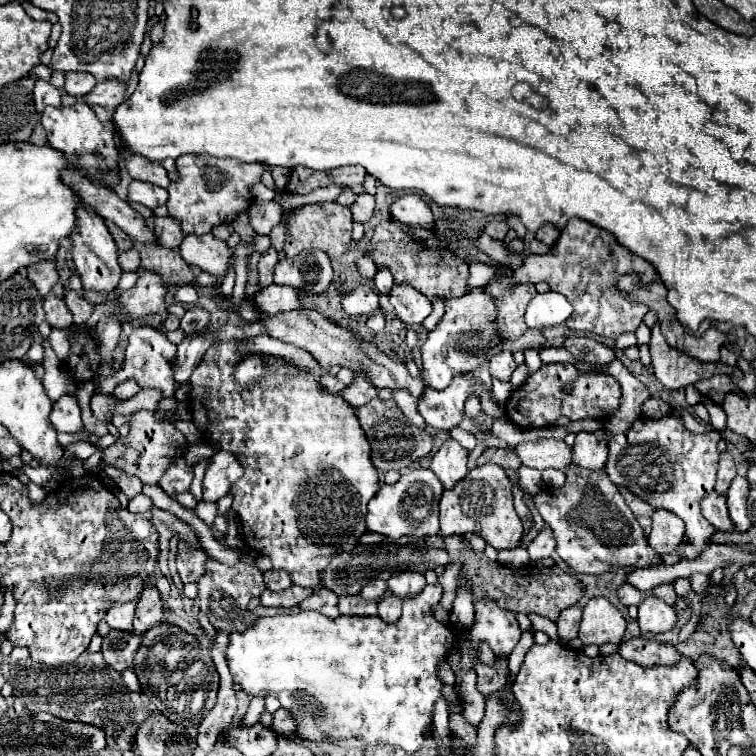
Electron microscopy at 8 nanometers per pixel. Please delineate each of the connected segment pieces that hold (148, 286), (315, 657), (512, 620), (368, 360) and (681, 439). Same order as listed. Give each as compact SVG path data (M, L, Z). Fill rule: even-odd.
M142 270L136 286L120 294L120 302L122 302L122 308L126 310L126 314L130 314L134 318L144 318L148 314L164 316L166 290L168 290L168 284L162 280L160 274L156 274L152 270Z
M427 585L422 594L418 594L416 598L408 598L404 600L404 612L400 616L400 620L396 624L386 624L382 622L378 616L338 616L336 620L330 620L326 616L320 616L318 612L296 612L296 614L278 614L272 618L260 618L256 620L252 626L248 626L244 632L232 632L230 634L230 644L226 648L226 664L230 668L230 674L234 678L234 684L244 690L250 696L278 696L278 700L282 702L282 708L290 710L298 722L298 734L310 742L320 742L320 740L328 740L328 742L342 742L342 740L358 740L364 744L392 744L392 746L402 746L406 752L416 752L422 742L424 742L424 730L430 728L432 724L432 706L434 702L442 696L442 682L436 674L436 662L444 660L444 656L448 654L448 642L450 642L450 652L452 650L460 650L462 652L462 668L472 668L478 658L474 648L466 648L456 640L456 630L450 630L444 622L438 622L432 614L432 606L438 604L443 595L442 586Z
M480 600L476 604L474 626L470 628L470 640L476 644L486 640L494 654L510 654L520 640L520 626L512 612L498 608L492 600Z
M316 310L282 312L282 314L272 316L270 320L262 320L262 324L266 326L266 330L272 338L294 344L294 346L306 350L326 370L332 368L332 366L350 368L352 372L358 372L358 368L366 368L366 376L370 376L370 384L374 384L378 390L380 388L390 388L390 390L402 390L404 388L416 398L420 398L422 392L424 392L426 384L422 379L410 376L406 364L394 362L392 358L382 354L374 342L358 344L358 340L354 340L354 336L350 336L350 332L346 328L334 326L324 316L320 316Z
M676 414L660 420L640 418L622 434L612 436L608 442L610 456L606 474L616 486L626 486L638 498L648 502L656 510L668 510L686 524L684 538L696 548L698 554L710 544L716 528L700 514L700 500L714 490L718 468L718 442L720 432L708 430L694 434L686 430Z

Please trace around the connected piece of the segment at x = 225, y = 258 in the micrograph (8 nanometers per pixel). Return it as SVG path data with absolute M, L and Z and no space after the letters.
M212 234L204 236L186 236L180 246L180 254L190 266L198 266L202 272L212 274L216 280L226 276L232 250L224 240L214 238Z

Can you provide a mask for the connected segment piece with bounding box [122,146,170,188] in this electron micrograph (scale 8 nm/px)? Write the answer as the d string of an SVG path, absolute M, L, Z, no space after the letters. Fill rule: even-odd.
M122 146L122 160L124 160L124 168L130 172L134 180L142 180L142 182L168 188L170 178L160 162L146 160L144 156L134 156L132 152L126 152L126 146Z

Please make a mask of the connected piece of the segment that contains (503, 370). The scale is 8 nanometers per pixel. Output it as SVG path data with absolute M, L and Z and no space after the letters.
M498 352L490 356L490 376L502 382L510 382L512 372L516 370L516 362L512 358L512 352Z

